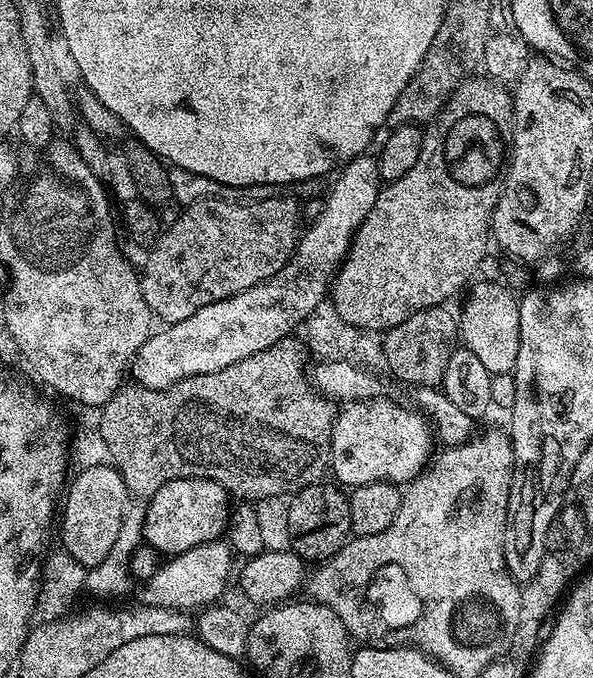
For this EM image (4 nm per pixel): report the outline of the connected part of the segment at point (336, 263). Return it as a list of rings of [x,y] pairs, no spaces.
[[[361,154],[343,165],[322,212],[305,234],[303,231],[286,266],[254,287],[200,307],[189,318],[155,331],[132,357],[131,379],[133,376],[139,387],[166,389],[174,382],[225,369],[260,353],[287,339],[295,327],[301,327],[310,312],[325,301],[333,276],[347,257],[358,226],[377,201],[382,187],[377,164],[373,155]]]

